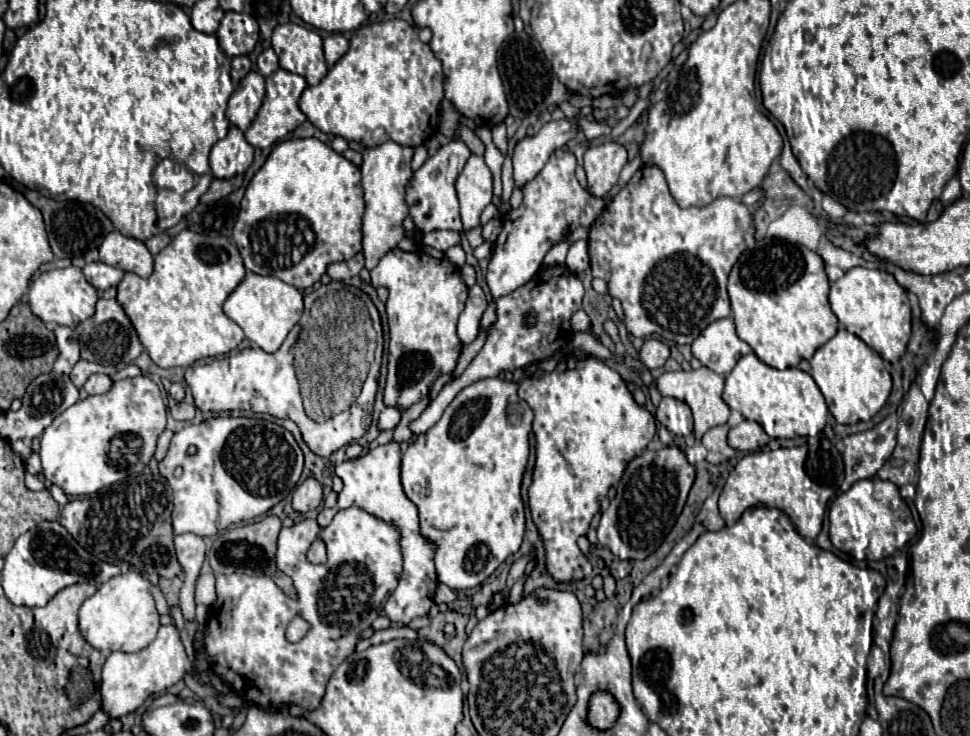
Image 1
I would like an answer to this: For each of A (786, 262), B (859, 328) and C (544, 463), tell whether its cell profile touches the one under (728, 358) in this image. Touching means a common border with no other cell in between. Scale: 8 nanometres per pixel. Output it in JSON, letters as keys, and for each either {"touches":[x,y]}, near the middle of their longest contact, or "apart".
{"A":{"touches":[739,336]},"B":"apart","C":"apart"}

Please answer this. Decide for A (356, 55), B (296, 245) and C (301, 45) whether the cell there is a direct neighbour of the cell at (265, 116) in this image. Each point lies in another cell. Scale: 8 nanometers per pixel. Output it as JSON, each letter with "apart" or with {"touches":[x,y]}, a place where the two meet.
{"A":{"touches":[299,106]},"B":{"touches":[278,141]},"C":{"touches":[295,73]}}

